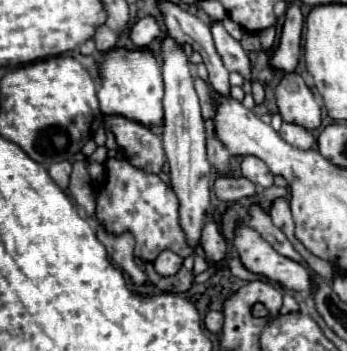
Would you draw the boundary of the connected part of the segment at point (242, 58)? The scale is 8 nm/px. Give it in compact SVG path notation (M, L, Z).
M213 21L211 23L211 35L217 47L217 53L221 55L225 67L229 67L229 71L237 71L245 77L245 81L249 81L251 77L251 65L249 65L249 57L243 51L241 43L235 41L223 27L221 21Z

